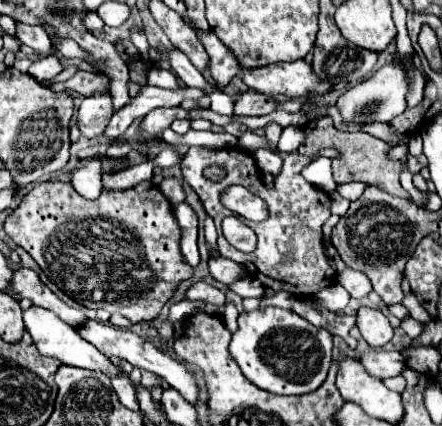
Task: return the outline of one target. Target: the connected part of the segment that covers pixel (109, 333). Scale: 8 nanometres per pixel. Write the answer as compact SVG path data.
M84 319L84 321L76 327L76 331L78 331L86 341L90 341L100 353L104 353L104 355L108 355L108 357L120 357L120 359L132 363L132 365L138 367L138 369L148 369L148 371L160 375L160 377L166 379L166 383L168 383L170 387L178 389L186 401L190 401L190 403L196 401L196 391L198 391L198 389L196 389L196 381L194 381L192 373L188 373L188 369L186 369L182 363L178 363L176 359L172 359L170 355L166 355L162 349L154 347L154 345L152 345L150 341L146 341L144 337L132 333L130 329L118 329L118 327L112 327L112 325L108 325L108 323L98 323L98 321L92 321L92 319Z

